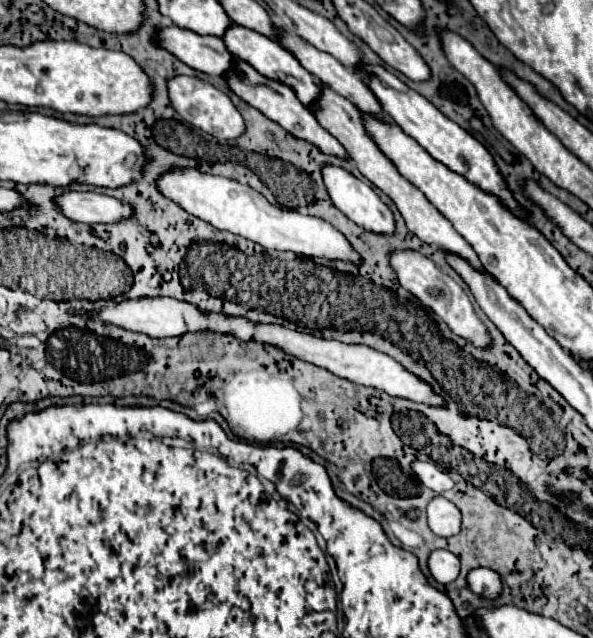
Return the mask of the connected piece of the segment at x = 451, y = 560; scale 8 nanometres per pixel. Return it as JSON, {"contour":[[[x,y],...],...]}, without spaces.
{"contour":[[[436,549],[428,559],[428,567],[430,567],[432,577],[438,583],[452,583],[458,577],[460,561],[454,553],[444,551],[444,549]]]}

